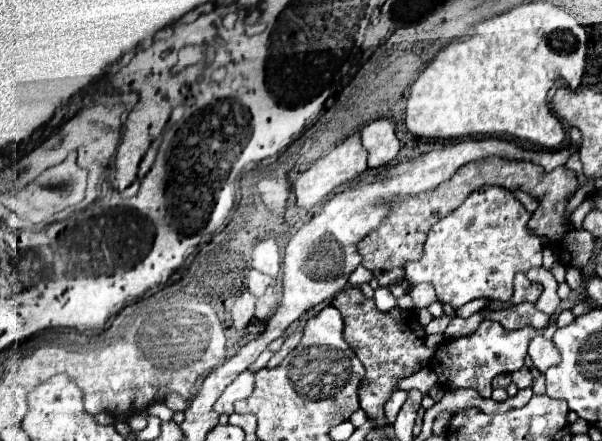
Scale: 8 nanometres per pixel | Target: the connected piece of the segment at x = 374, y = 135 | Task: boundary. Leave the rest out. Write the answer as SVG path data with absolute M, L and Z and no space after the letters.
M388 118L374 120L362 128L362 144L370 154L370 168L380 168L398 156L400 140L396 138L394 130L396 126Z

